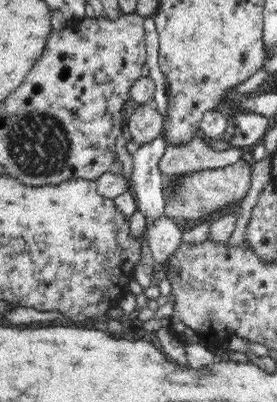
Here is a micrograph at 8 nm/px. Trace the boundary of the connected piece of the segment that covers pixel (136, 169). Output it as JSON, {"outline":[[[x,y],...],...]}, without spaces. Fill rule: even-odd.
{"outline":[[[165,128],[158,138],[141,144],[131,154],[133,156],[132,190],[137,202],[137,210],[145,214],[145,222],[149,227],[152,220],[164,215],[164,174],[160,171],[160,163],[166,147]]]}

